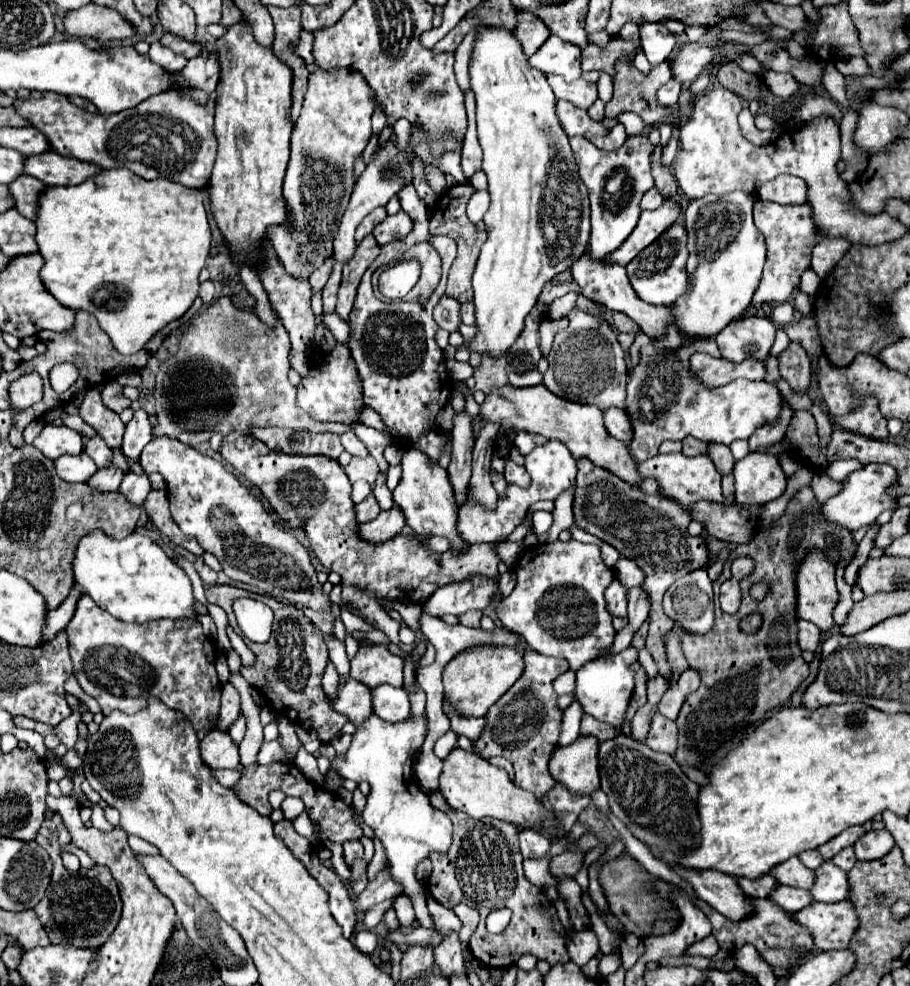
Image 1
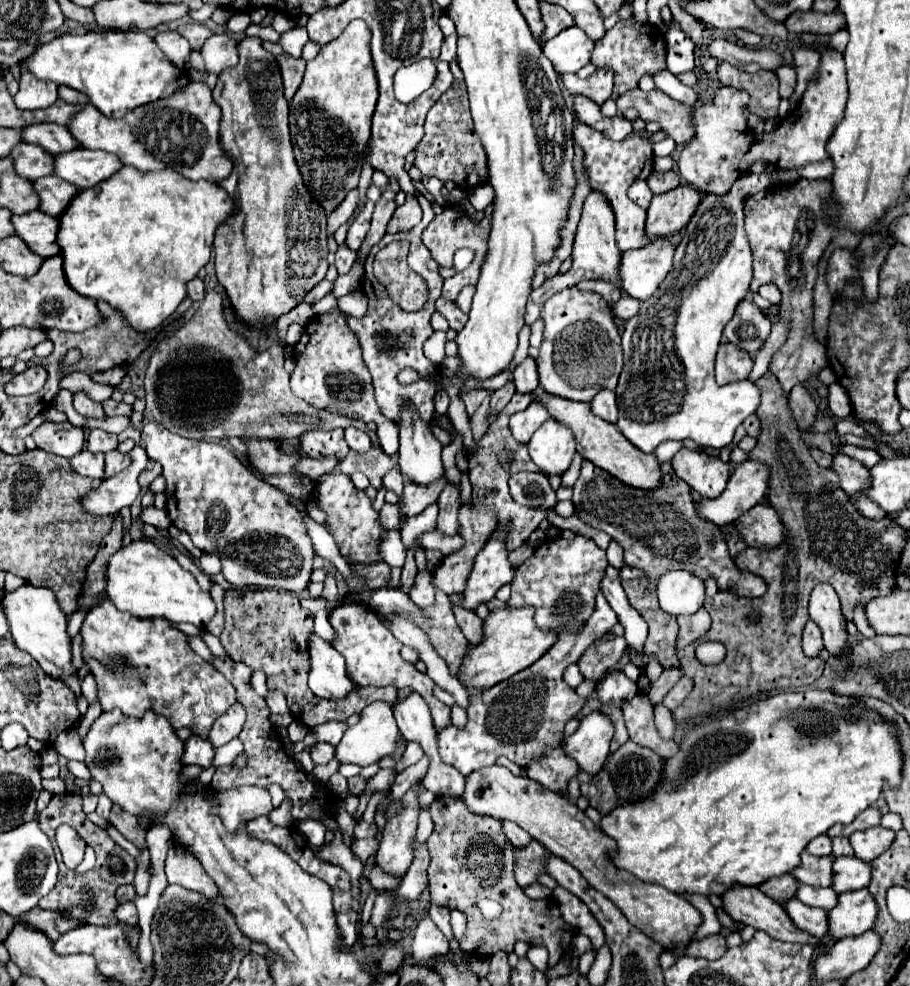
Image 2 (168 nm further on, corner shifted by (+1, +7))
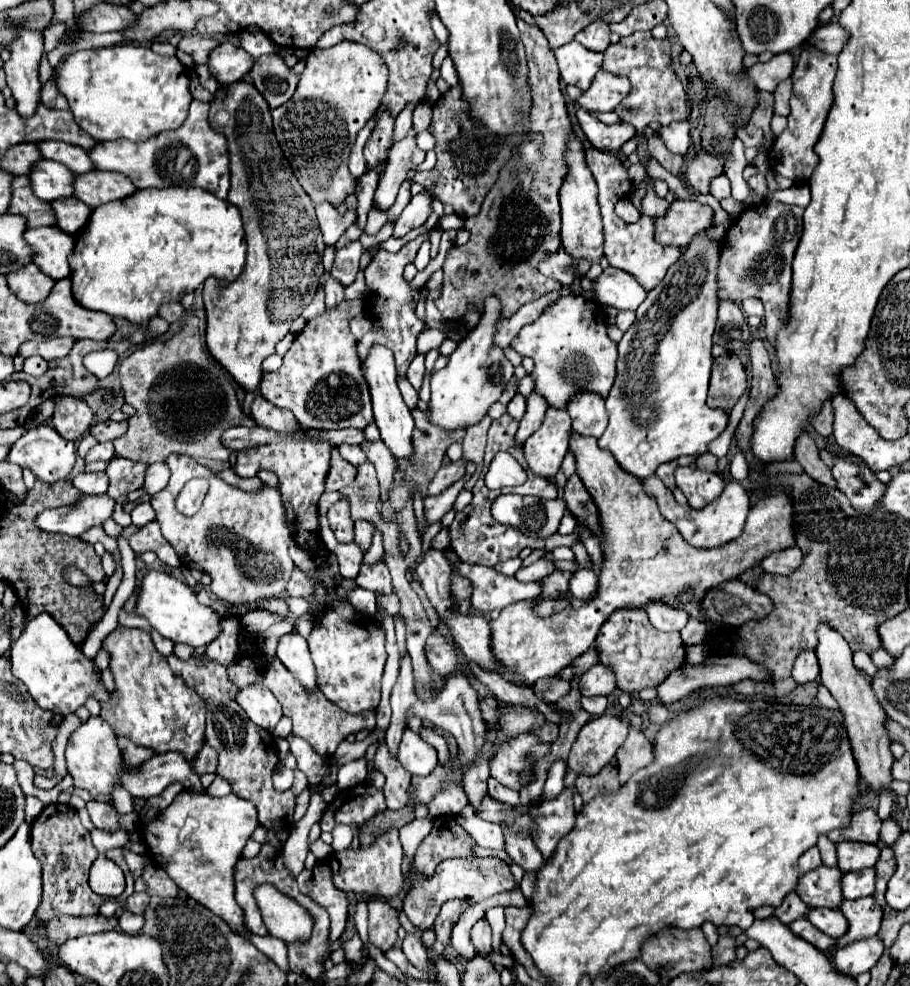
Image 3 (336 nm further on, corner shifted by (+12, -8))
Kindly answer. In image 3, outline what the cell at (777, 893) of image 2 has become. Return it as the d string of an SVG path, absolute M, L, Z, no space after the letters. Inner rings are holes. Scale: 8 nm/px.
M793 891L793 893L789 893L787 897L785 897L785 901L781 903L781 907L777 907L775 909L775 917L779 917L783 923L793 923L795 919L799 919L799 917L807 917L807 907L805 907L805 903L799 899L799 895Z

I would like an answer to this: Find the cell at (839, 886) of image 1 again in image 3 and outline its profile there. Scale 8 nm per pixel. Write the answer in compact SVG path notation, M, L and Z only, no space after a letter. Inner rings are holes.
M875 867L855 871L855 873L845 873L841 885L843 885L845 899L859 899L859 897L873 895L873 891L875 891Z

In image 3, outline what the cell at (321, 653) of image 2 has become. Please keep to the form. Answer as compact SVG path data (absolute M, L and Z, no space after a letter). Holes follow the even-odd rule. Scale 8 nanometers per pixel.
M299 633L283 635L277 643L277 657L307 687L307 691L317 689L315 667L305 637L301 637Z

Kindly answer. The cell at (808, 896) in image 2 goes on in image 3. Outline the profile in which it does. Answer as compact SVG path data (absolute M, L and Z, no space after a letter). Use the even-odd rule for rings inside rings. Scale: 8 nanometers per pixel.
M811 909L807 919L817 929L821 929L823 933L827 933L833 939L839 939L839 935L843 935L843 931L847 931L847 923L839 909Z

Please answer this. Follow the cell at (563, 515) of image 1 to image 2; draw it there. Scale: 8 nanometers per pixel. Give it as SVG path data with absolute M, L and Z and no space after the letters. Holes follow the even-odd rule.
M576 454L576 456L574 456L574 460L572 460L572 464L570 464L570 468L562 474L562 486L564 486L564 488L570 488L570 486L578 480L580 464L582 464L582 456L580 456L580 454Z

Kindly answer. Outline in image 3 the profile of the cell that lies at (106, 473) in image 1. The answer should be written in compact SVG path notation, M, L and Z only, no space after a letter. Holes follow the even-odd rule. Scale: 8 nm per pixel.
M115 457L109 461L105 471L111 479L107 495L113 497L115 501L121 501L127 493L131 493L143 485L147 465L141 461L125 459L125 457Z

